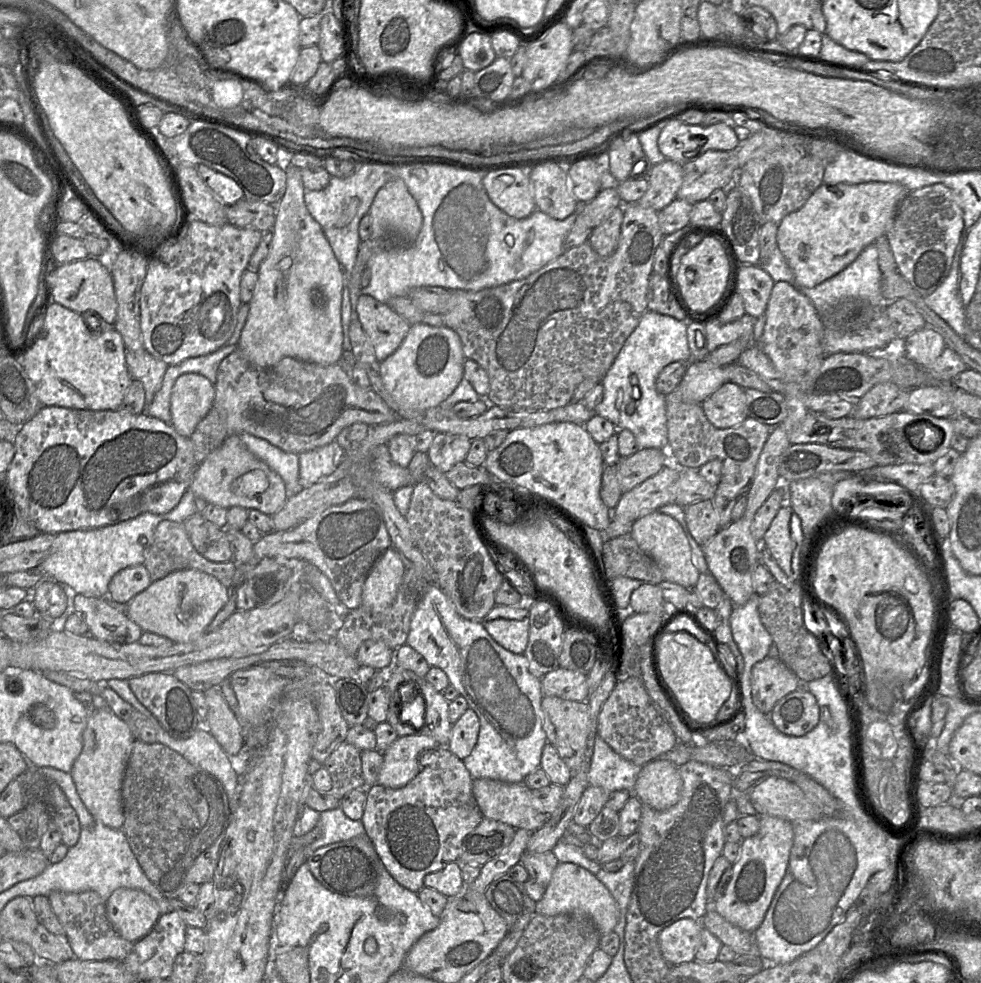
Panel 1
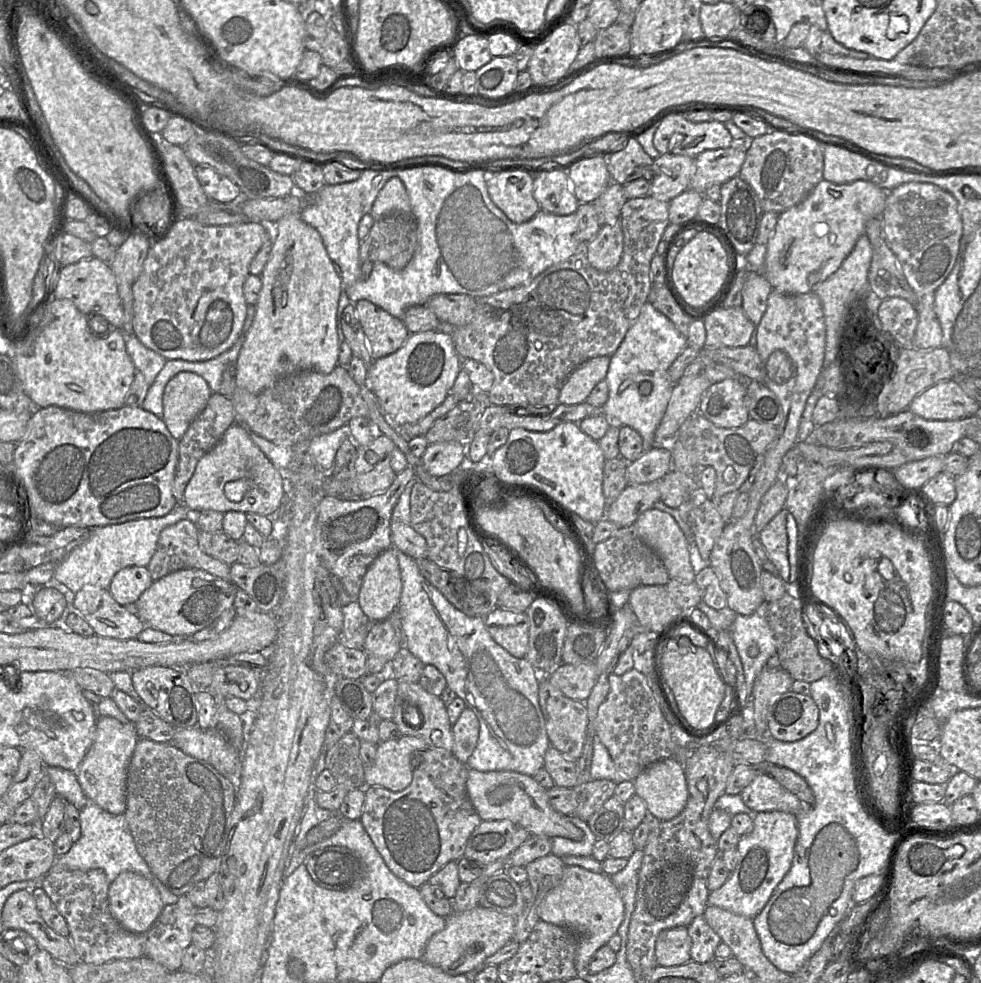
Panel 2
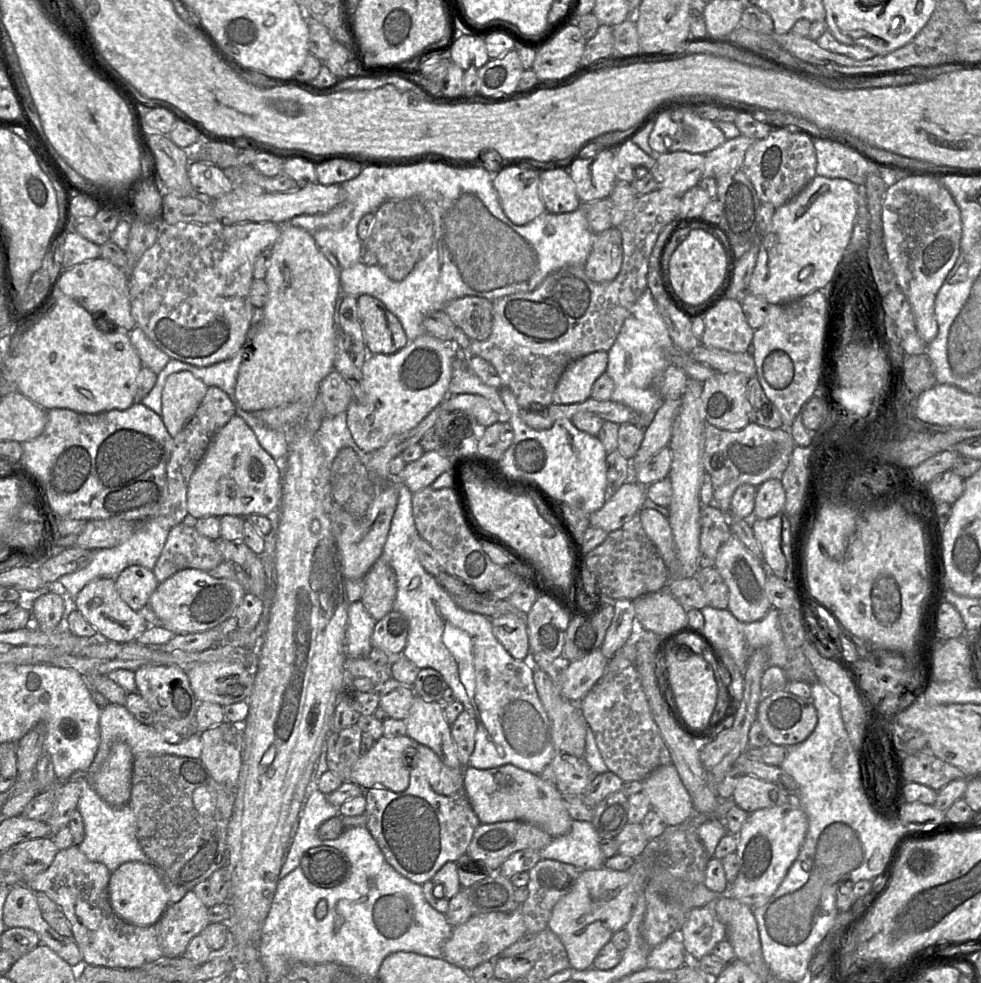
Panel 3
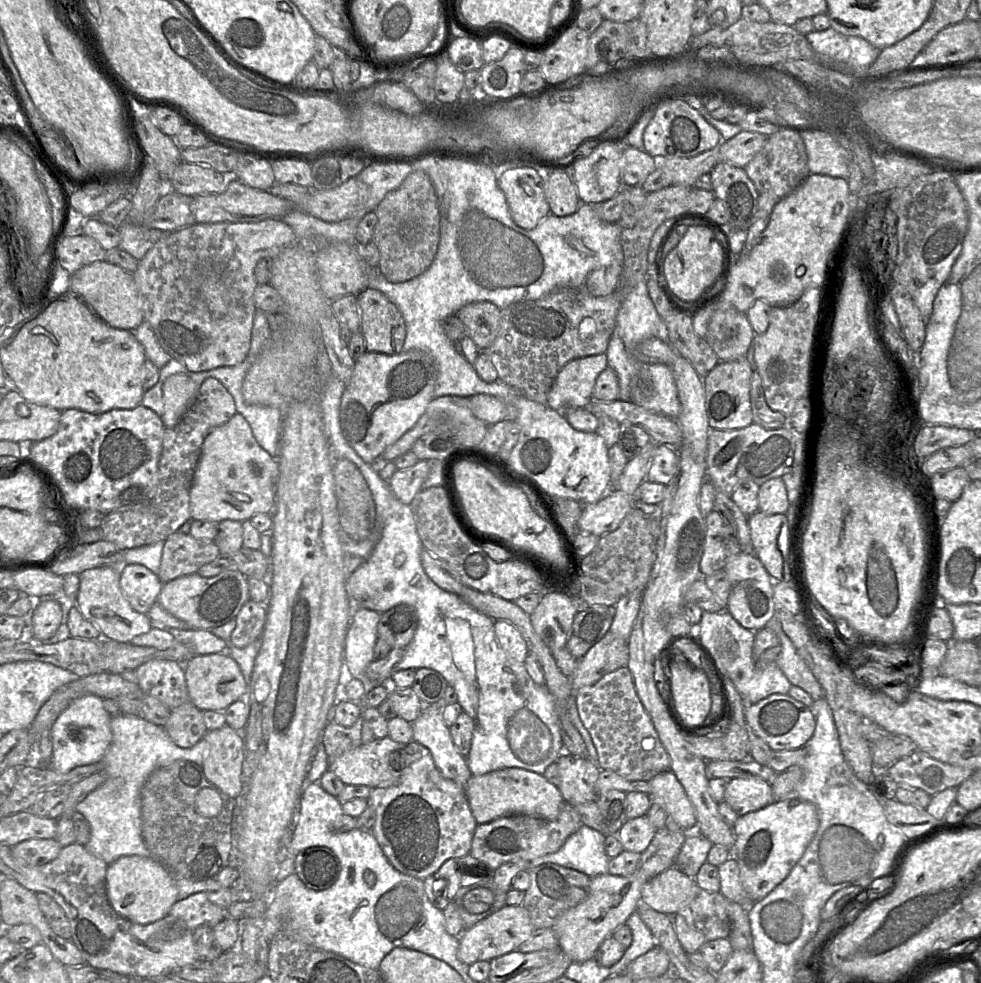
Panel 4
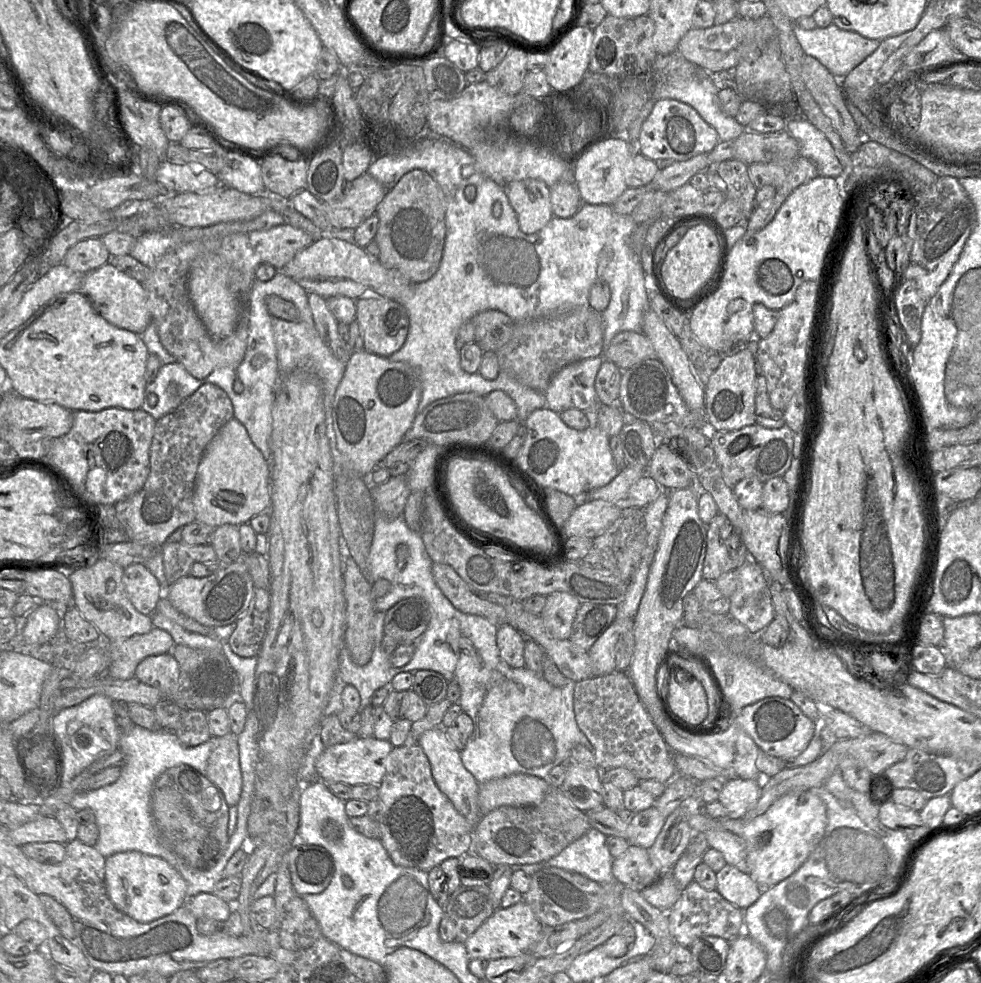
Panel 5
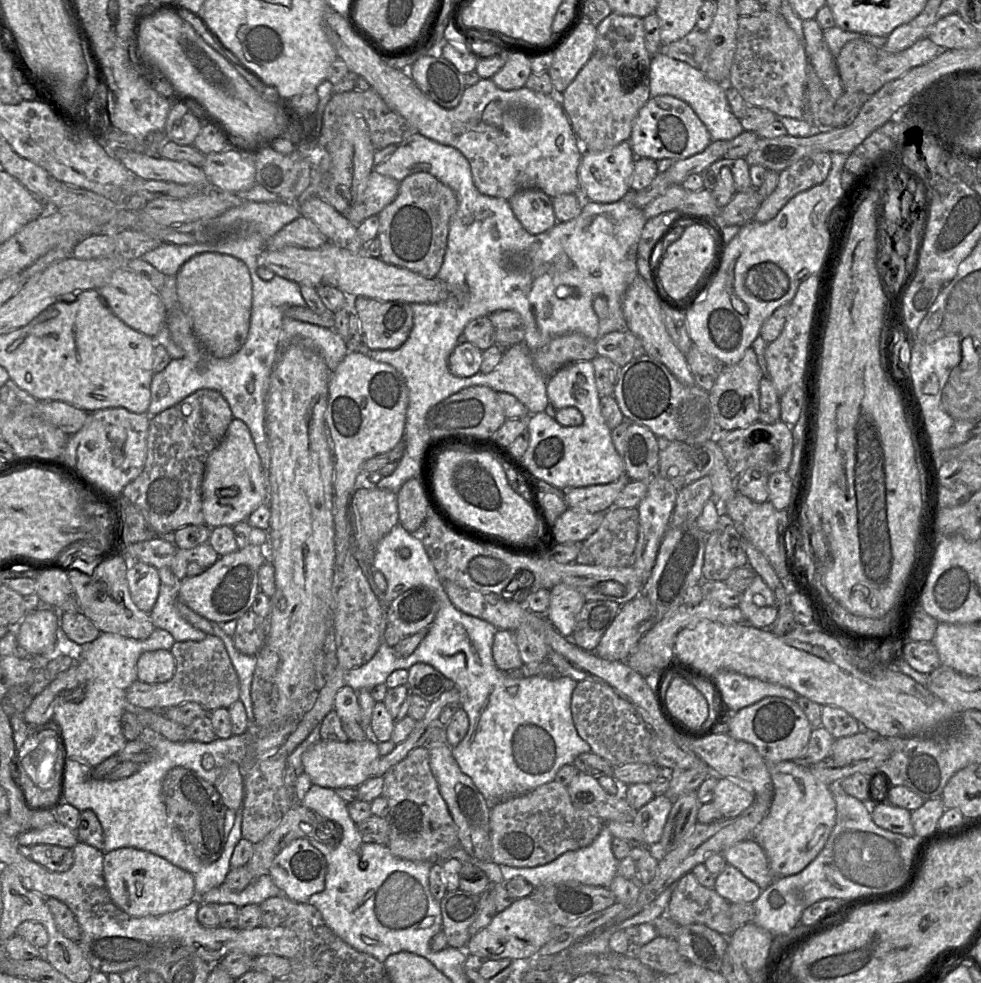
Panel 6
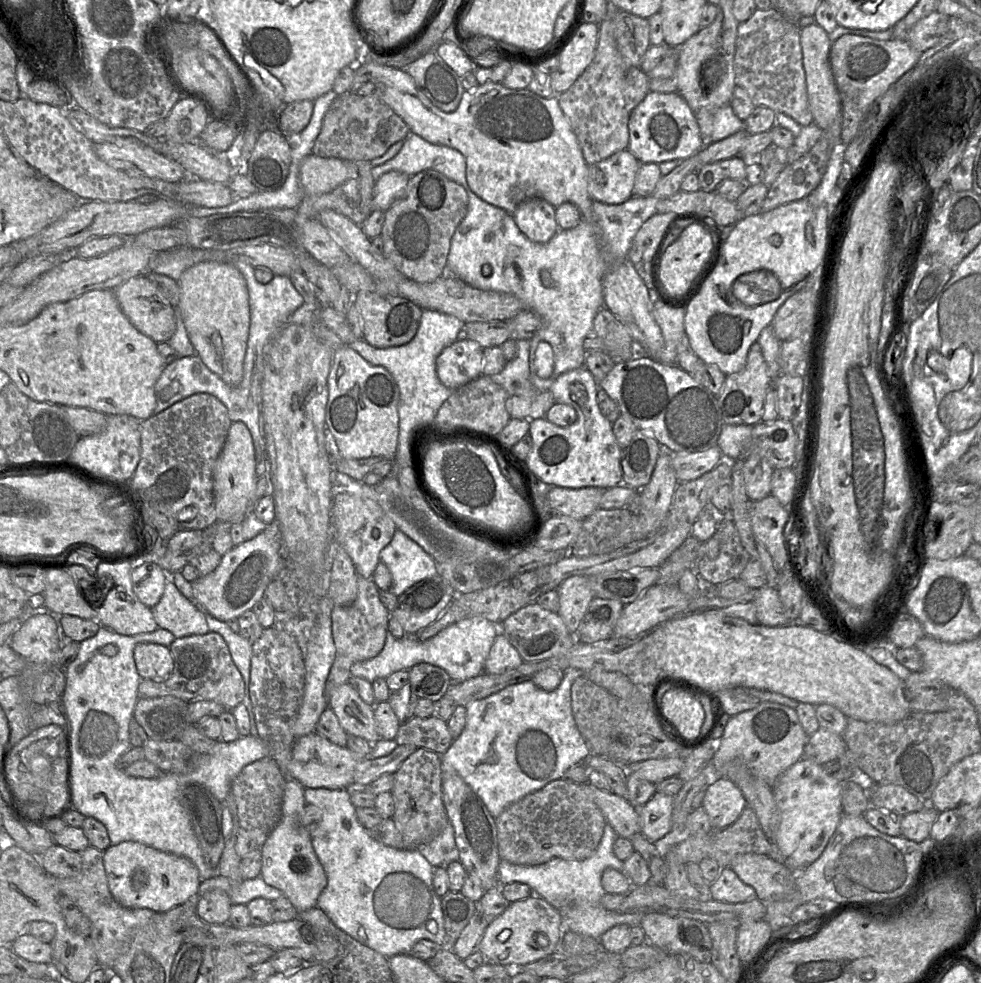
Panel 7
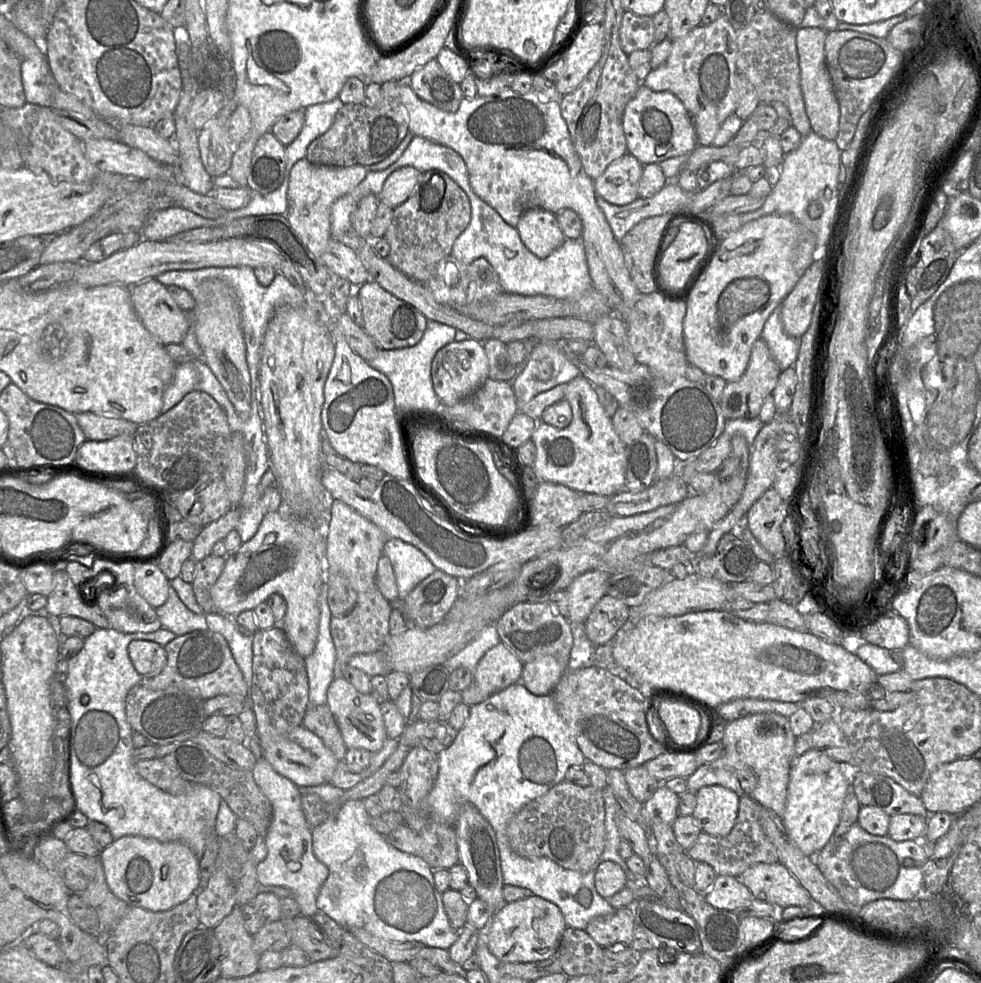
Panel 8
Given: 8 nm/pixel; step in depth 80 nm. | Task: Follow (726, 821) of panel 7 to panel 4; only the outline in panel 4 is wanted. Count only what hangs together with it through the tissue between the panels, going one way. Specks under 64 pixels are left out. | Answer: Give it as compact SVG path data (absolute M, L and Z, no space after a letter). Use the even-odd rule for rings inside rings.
M734 778L726 787L724 802L739 815L756 812L774 802L771 784L762 778Z

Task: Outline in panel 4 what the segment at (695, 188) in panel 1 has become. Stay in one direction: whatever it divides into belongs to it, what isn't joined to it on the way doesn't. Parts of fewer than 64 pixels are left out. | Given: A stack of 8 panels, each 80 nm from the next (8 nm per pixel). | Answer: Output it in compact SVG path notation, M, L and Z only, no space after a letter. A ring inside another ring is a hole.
M741 131L720 144L721 162L744 168L759 153L769 136L755 132Z

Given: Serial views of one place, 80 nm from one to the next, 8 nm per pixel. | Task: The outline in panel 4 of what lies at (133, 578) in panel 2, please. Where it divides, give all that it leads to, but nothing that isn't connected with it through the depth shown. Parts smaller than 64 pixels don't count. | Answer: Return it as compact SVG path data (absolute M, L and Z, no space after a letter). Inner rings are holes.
M141 564L123 565L120 570L120 588L132 608L147 614L158 601L162 583L158 576Z

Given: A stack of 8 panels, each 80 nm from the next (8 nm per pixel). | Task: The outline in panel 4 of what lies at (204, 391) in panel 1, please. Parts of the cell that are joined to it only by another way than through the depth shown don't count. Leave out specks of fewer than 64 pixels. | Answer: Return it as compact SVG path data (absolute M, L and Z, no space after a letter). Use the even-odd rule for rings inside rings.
M177 373L166 379L163 385L164 413L161 416L166 428L179 423L194 403L199 388L186 374Z

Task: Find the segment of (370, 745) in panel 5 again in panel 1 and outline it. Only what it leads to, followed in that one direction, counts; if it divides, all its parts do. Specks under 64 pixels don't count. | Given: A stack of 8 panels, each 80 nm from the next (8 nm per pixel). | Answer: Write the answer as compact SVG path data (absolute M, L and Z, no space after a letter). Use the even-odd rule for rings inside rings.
M427 735L398 737L383 753L383 764L377 784L398 789L407 785L421 769L419 754L424 750L441 747Z

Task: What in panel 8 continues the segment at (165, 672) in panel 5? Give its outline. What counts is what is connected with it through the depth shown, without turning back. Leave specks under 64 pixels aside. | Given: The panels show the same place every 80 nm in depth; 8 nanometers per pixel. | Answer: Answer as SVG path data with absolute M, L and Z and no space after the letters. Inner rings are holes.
M133 640L128 645L128 653L134 668L142 676L159 674L167 663L165 648L153 641Z

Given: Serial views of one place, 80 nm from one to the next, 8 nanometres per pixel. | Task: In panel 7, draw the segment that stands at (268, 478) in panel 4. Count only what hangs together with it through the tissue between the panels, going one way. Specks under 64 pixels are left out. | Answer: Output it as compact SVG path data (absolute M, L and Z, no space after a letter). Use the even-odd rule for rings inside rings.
M232 422L213 469L214 503L218 521L229 521L243 513L253 501L257 480L255 449L251 433L243 422Z

